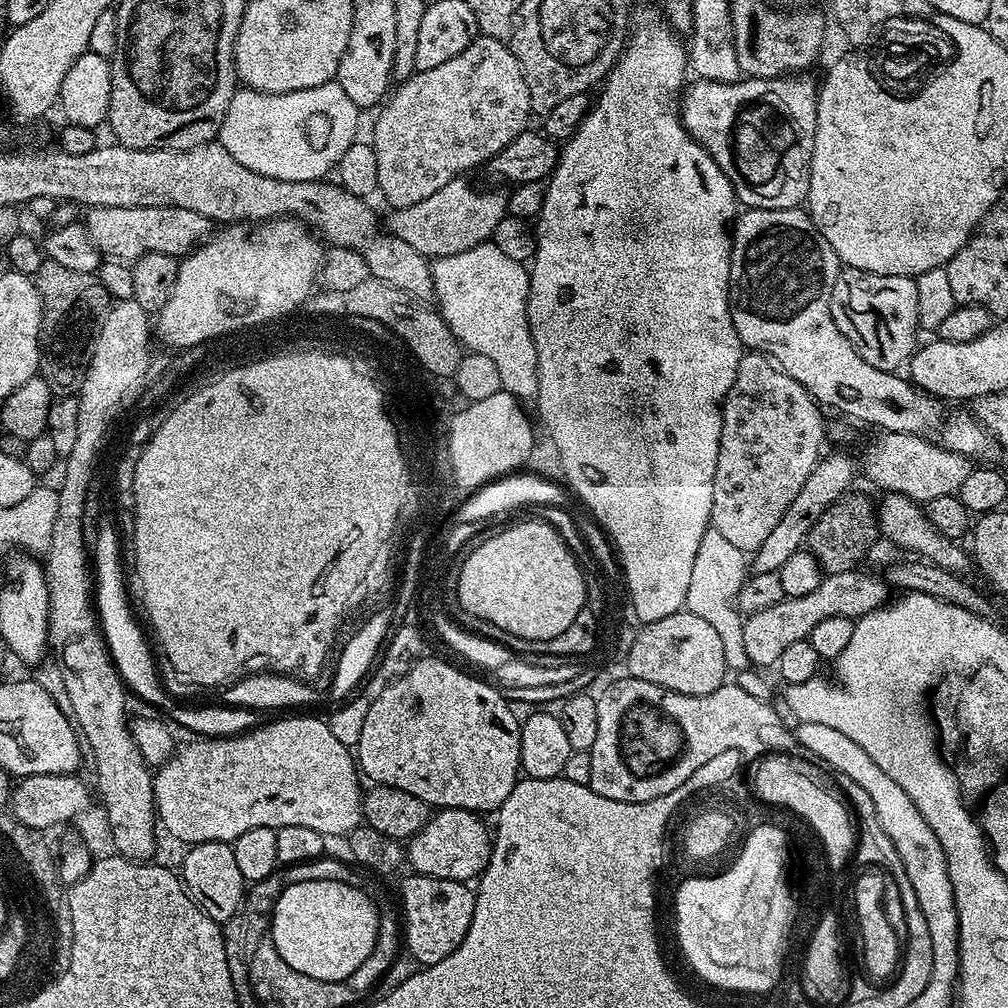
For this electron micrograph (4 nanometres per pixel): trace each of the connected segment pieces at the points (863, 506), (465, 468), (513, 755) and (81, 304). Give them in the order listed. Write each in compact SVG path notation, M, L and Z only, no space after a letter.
M852 490L837 498L833 504L814 522L806 541L807 551L819 562L829 577L843 572L855 572L861 567L864 555L881 539L880 518L877 505L868 496Z
M501 391L491 398L465 403L451 417L447 427L452 479L470 484L479 479L515 473L523 469L532 452L532 424L524 413L525 405L510 393Z
M421 658L409 670L396 680L385 683L380 693L371 697L366 722L362 726L362 738L358 738L354 749L355 759L358 761L358 768L365 777L372 779L373 785L385 784L398 790L406 790L406 794L414 794L414 798L422 798L433 809L442 808L465 808L477 814L495 813L510 798L510 790L514 790L517 780L521 779L522 769L520 767L520 755L522 754L522 738L520 737L521 717L516 717L516 712L504 701L504 696L499 692L499 687L491 688L484 680L476 676L467 676L460 668L447 664L444 660L428 660Z
M47 258L42 266L38 266L34 283L40 295L40 305L44 308L44 317L40 323L38 374L46 386L50 386L53 397L75 396L80 391L99 331L114 301L102 286L99 275L69 270L67 266L58 266L58 262Z

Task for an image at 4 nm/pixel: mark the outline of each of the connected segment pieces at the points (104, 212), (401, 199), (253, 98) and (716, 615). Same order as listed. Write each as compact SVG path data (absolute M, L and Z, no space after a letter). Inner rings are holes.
M142 206L141 208L92 208L89 211L86 227L94 246L105 257L134 262L139 256L154 254L170 254L183 258L195 248L199 248L213 231L213 221L202 214L194 214L194 210L182 210L178 206Z
M483 34L477 35L472 44L466 46L462 54L450 58L450 62L442 62L442 66L434 66L434 70L415 71L397 88L400 89L397 92L395 89L375 113L376 125L370 137L378 158L378 192L381 197L384 195L392 210L414 206L414 202L438 194L442 186L468 174L464 172L471 168L487 165L529 127L528 116L533 115L530 90L518 58L510 54L505 44Z
M335 82L286 94L255 92L250 87L240 86L234 98L230 98L230 110L226 110L226 122L222 122L218 143L226 146L246 170L254 170L254 174L266 174L266 178L278 178L282 182L324 180L327 172L329 175L335 169L338 157L357 143L360 116L360 107ZM320 108L344 108L340 116L340 133L331 132L324 125L324 112ZM272 151L280 155L276 164L284 168L284 172L272 168Z
M709 527L708 532L702 534L702 542L698 542L698 554L694 554L694 566L690 573L690 586L686 589L684 608L714 626L718 638L722 638L722 650L733 673L747 672L753 667L746 654L746 642L742 642L745 617L736 602L736 596L749 575L750 564L745 552L738 550L738 546L733 546L724 535L718 534L716 528Z

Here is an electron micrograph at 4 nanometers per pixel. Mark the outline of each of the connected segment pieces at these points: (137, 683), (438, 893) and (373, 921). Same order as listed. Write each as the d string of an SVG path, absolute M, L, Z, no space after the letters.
M102 522L97 525L98 538L94 540L92 562L94 565L94 599L100 627L107 640L120 676L127 689L132 691L142 702L151 705L154 700L162 700L162 683L158 662L130 608L124 577L126 572L122 564L121 537L115 523Z
M408 874L400 888L400 900L402 940L405 945L408 943L406 952L413 955L420 965L437 964L458 950L462 938L466 938L466 930L470 930L476 901L475 891L465 881Z
M308 881L297 884L285 883L271 907L272 933L270 939L278 954L282 954L286 966L294 966L310 978L329 982L344 982L354 974L362 962L369 958L375 948L376 939L382 931L378 904L367 896L363 887L348 885L340 881Z

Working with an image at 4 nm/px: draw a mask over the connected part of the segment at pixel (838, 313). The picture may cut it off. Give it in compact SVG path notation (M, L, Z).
M841 267L834 282L830 310L838 330L878 370L903 369L918 347L918 290L910 276L883 276L857 268Z

